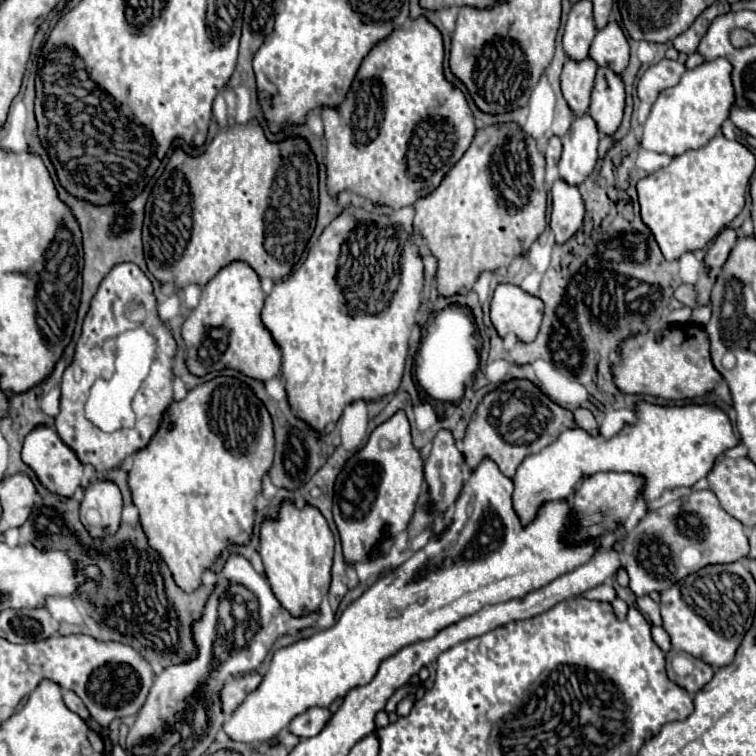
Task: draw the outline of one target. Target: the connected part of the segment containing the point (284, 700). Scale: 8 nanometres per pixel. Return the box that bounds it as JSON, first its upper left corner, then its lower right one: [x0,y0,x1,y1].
[223,458,601,744]

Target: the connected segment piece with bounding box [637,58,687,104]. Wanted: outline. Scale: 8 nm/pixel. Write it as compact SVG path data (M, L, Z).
M663 58L661 62L649 66L647 72L641 76L641 80L637 84L639 100L647 102L647 104L653 104L663 90L673 88L673 86L679 84L685 70L687 68L681 62L667 60L667 58Z

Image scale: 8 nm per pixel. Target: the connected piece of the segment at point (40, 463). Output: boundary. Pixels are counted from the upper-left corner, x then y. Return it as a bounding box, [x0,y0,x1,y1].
[23,426,83,498]

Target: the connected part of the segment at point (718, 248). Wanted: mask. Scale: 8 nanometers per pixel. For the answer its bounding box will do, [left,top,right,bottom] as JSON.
[705,228,739,272]

